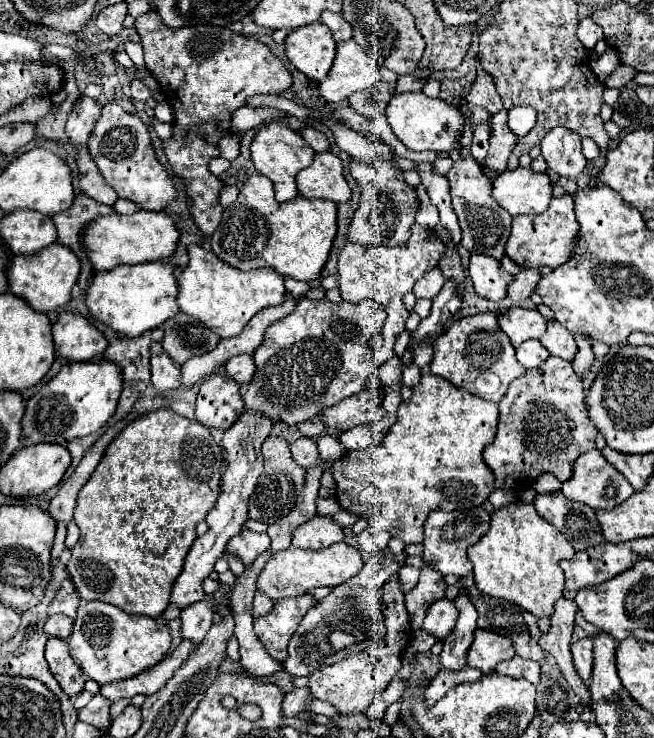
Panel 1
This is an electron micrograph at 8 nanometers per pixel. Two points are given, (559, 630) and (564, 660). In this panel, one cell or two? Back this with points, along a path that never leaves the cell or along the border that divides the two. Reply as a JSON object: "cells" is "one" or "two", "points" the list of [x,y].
{"cells":"one","points":[[562,645]]}

